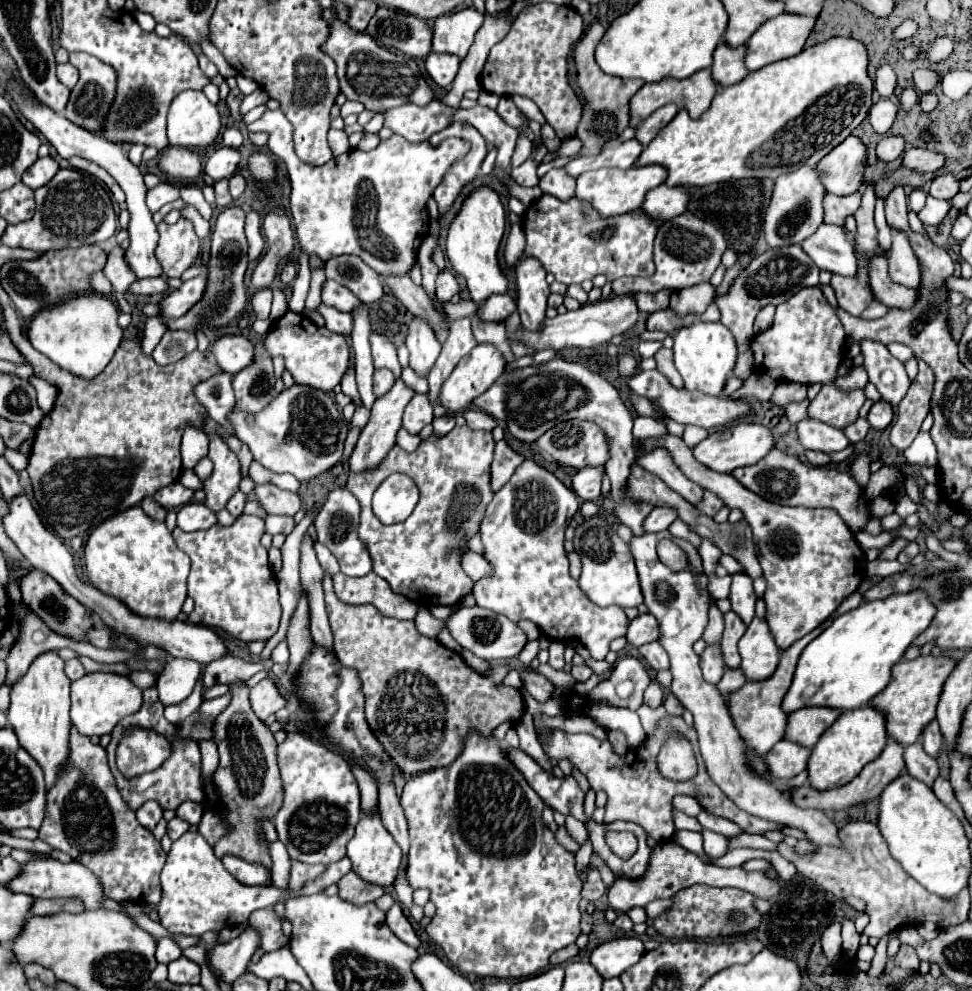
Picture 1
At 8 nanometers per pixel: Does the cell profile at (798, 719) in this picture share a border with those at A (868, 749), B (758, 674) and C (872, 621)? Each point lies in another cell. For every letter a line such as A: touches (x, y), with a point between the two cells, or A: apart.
A: touches (826, 729)
B: apart
C: touches (816, 707)

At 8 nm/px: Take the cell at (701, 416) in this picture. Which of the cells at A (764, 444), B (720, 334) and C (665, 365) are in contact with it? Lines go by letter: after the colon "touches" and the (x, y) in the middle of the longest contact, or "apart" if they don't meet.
A: touches (728, 424)
B: touches (701, 392)
C: touches (668, 380)

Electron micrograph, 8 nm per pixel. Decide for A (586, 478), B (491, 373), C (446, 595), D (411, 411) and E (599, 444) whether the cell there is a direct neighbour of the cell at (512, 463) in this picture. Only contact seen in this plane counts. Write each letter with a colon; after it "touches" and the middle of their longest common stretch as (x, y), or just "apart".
A: apart
B: apart
C: touches (489, 470)
D: apart
E: apart

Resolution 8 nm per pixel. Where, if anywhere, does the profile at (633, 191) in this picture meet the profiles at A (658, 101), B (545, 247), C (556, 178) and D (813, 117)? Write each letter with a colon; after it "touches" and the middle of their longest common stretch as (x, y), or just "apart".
A: apart
B: touches (599, 212)
C: touches (575, 185)
D: touches (656, 164)

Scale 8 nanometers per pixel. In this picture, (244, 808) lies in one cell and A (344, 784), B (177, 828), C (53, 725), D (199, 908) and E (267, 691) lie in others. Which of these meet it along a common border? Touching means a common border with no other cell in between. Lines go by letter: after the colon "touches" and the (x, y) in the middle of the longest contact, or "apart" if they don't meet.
A: touches (281, 782)
B: apart
C: apart
D: touches (215, 854)
E: touches (252, 708)

